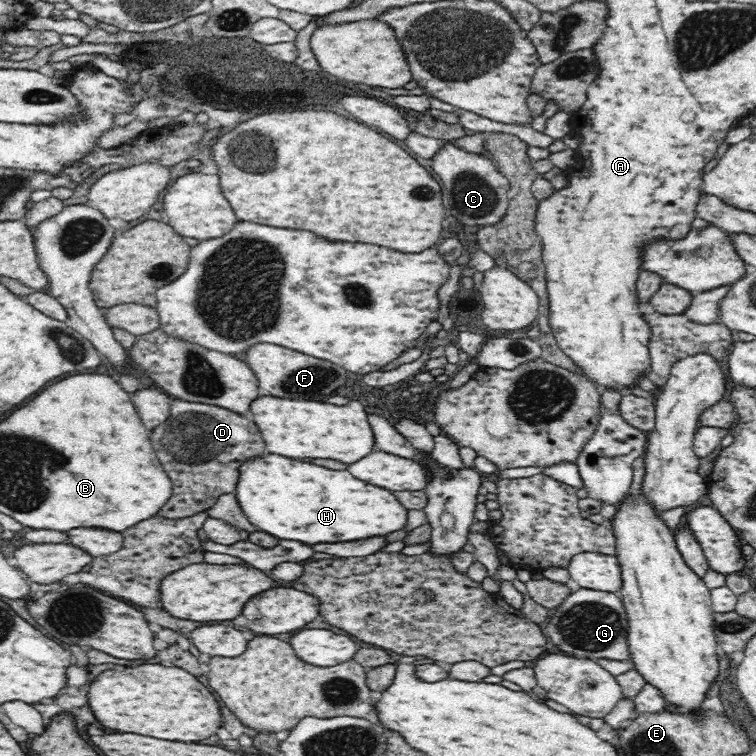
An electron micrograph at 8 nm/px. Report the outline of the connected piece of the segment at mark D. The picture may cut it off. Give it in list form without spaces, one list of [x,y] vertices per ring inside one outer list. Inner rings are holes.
[[[174,398],[170,416],[152,430],[152,446],[163,469],[173,482],[170,500],[157,512],[164,518],[186,518],[212,508],[218,497],[234,493],[240,478],[241,466],[250,459],[265,454],[265,442],[257,424],[250,416],[242,416],[220,406],[188,402]]]

